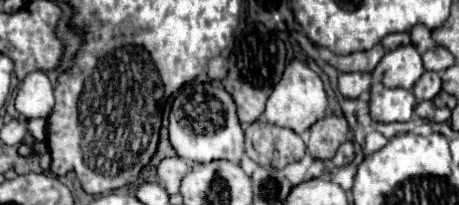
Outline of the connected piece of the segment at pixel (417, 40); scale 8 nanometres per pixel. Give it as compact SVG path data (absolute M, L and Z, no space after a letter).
M416 25L416 27L410 31L410 35L412 35L412 45L420 51L420 55L422 55L424 51L436 47L436 41L432 39L430 31L428 31L424 25Z

